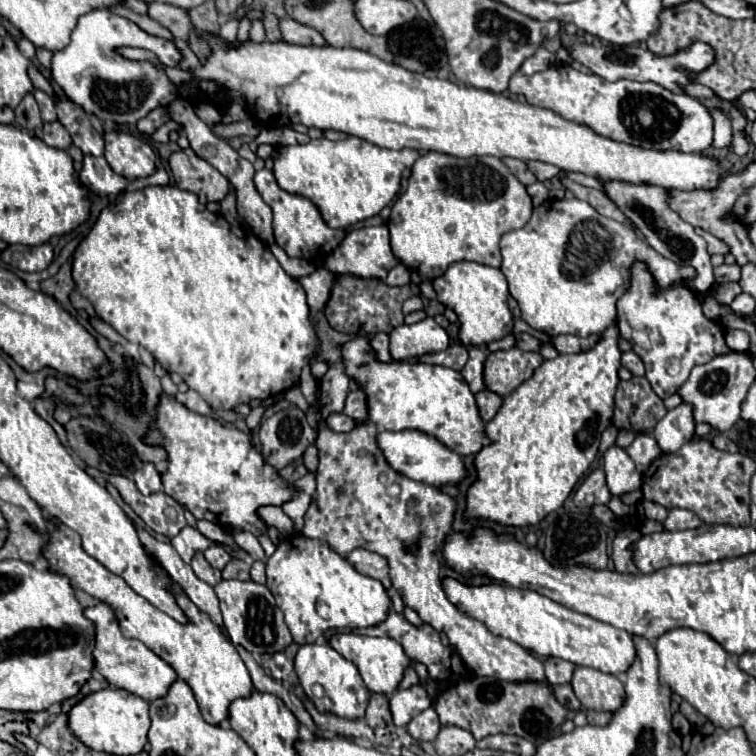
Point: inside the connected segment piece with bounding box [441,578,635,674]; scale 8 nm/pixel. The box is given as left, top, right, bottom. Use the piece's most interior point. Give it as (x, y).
(534, 621)

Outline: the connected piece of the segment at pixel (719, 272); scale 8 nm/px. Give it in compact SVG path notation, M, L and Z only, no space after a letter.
M723 264L723 266L719 266L719 268L715 268L715 278L717 278L717 282L737 282L739 278L741 278L741 268L735 264L735 266L727 266L727 264Z

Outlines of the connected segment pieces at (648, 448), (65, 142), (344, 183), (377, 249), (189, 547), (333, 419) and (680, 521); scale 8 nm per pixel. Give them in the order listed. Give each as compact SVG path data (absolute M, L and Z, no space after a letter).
M639 434L625 450L633 458L637 472L645 472L649 468L649 464L661 454L657 442L647 434Z
M47 122L43 126L43 142L47 146L59 148L59 150L67 150L71 146L71 136L69 132L63 128L61 122Z
M355 136L335 142L319 138L309 140L305 146L275 146L271 154L279 188L311 200L329 228L349 228L379 214L397 196L401 172L405 166L413 166L417 156L419 152L411 148L387 150Z
M387 226L351 230L345 236L345 240L341 242L341 246L337 246L337 250L333 250L333 254L329 254L329 258L323 262L323 266L333 274L337 272L337 274L349 274L349 276L357 276L357 278L381 278L381 280L387 276L387 272L395 264L399 264L399 260L391 252Z
M185 526L177 536L171 538L171 546L177 550L183 562L191 562L195 552L205 552L213 544L215 542L209 542L209 538L205 538L201 532L191 532L191 526Z
M331 414L325 422L333 432L351 432L355 428L355 424L359 424L353 418L347 418L345 414Z
M671 508L667 520L663 522L665 530L689 530L689 528L697 528L701 526L701 520L691 512L691 510L683 510L683 508Z

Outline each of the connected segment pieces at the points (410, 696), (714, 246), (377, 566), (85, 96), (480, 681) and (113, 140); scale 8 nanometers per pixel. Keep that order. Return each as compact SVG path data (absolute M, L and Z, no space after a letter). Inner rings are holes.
M411 686L407 690L397 690L391 700L391 714L393 714L393 722L397 726L407 726L409 720L413 716L417 716L421 710L429 708L433 702L427 696L427 690L423 686Z
M695 228L697 230L697 234L701 234L703 238L705 238L705 242L707 242L707 250L709 250L709 254L727 254L729 252L729 246L725 244L725 242L721 242L719 238L715 238L713 234L709 234L709 232L705 232L705 230L701 230L701 228Z
M357 548L353 550L347 560L353 564L353 568L363 574L363 576L369 576L369 578L375 578L379 580L385 590L391 588L391 580L389 580L389 568L387 568L387 560L375 552L369 552L365 548Z
M97 8L83 14L71 34L71 42L63 50L53 52L51 76L65 96L71 102L77 102L77 106L81 106L87 114L93 114L103 122L135 124L151 110L159 106L167 108L179 98L175 84L165 74L165 66L177 66L179 62L181 52L171 40L151 36L135 22L107 8ZM121 46L145 48L157 56L161 66L147 60L129 60L117 52Z
M475 676L453 684L437 698L433 708L437 710L443 726L453 724L469 730L475 740L501 732L521 736L535 746L555 736L569 714L569 710L565 710L565 706L557 702L549 682L501 682L485 676ZM465 698L469 702L465 702Z
M127 132L105 134L105 160L113 172L127 180L147 178L155 172L155 152L151 146Z

